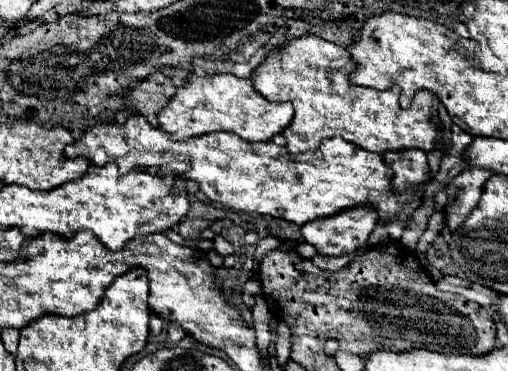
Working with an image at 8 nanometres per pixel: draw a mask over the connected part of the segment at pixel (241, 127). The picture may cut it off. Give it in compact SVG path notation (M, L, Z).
M233 74L215 76L191 76L183 88L159 114L159 126L171 136L171 140L187 140L193 136L225 130L233 132L249 142L265 142L275 134L281 134L293 120L293 106L267 102L253 86L251 80L237 78Z

